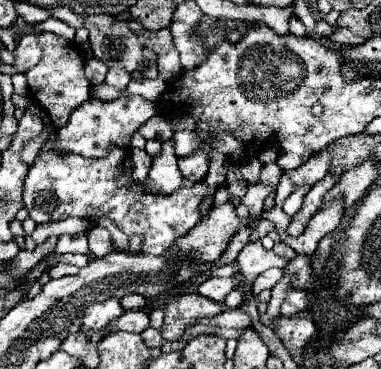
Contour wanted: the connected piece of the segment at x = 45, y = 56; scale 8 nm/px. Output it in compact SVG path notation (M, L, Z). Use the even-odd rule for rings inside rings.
M42 33L38 37L38 45L42 47L42 59L26 73L28 93L30 99L50 115L52 125L60 129L66 125L70 113L90 99L90 83L84 77L84 59L74 47L62 45L54 33Z

